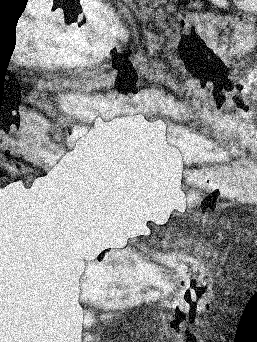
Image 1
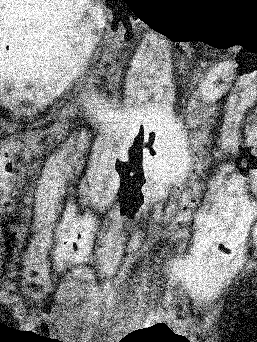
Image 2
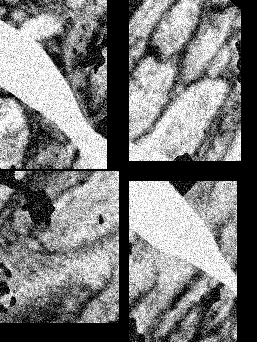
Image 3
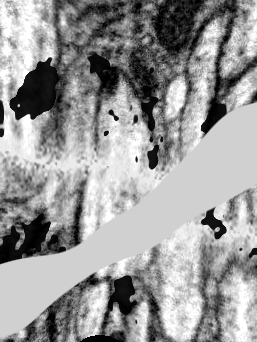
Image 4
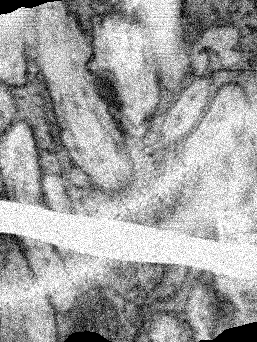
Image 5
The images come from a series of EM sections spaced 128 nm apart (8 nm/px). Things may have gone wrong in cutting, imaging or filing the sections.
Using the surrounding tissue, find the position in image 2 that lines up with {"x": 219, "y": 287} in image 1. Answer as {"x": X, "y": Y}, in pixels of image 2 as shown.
{"x": 175, "y": 310}

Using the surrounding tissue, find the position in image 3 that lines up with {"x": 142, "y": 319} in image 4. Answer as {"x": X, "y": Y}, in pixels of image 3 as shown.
{"x": 231, "y": 29}

